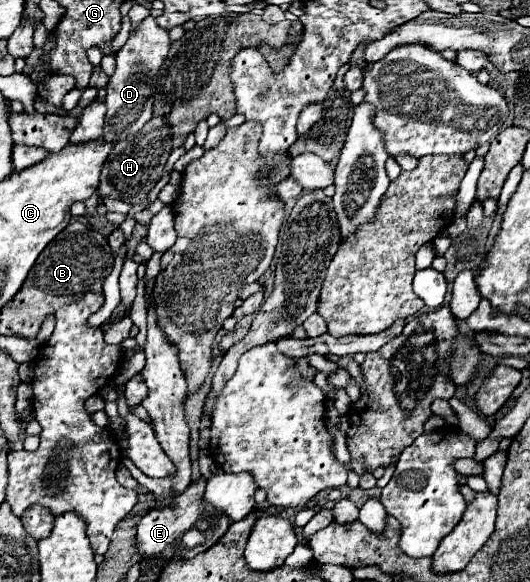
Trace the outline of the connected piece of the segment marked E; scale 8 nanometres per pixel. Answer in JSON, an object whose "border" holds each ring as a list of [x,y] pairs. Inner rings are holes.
{"border":[[[200,477],[198,481],[192,481],[188,485],[186,491],[182,493],[172,493],[172,503],[166,507],[156,507],[152,511],[148,511],[140,523],[138,523],[138,549],[142,551],[144,557],[164,557],[164,559],[192,559],[204,551],[208,551],[210,547],[216,545],[218,539],[224,537],[224,533],[228,531],[228,525],[232,523],[228,515],[220,513],[218,509],[214,511],[214,507],[204,499],[204,489],[206,489],[206,479]],[[198,525],[198,531],[204,535],[204,543],[196,545],[196,547],[186,547],[184,545],[184,535],[194,529]]]}

